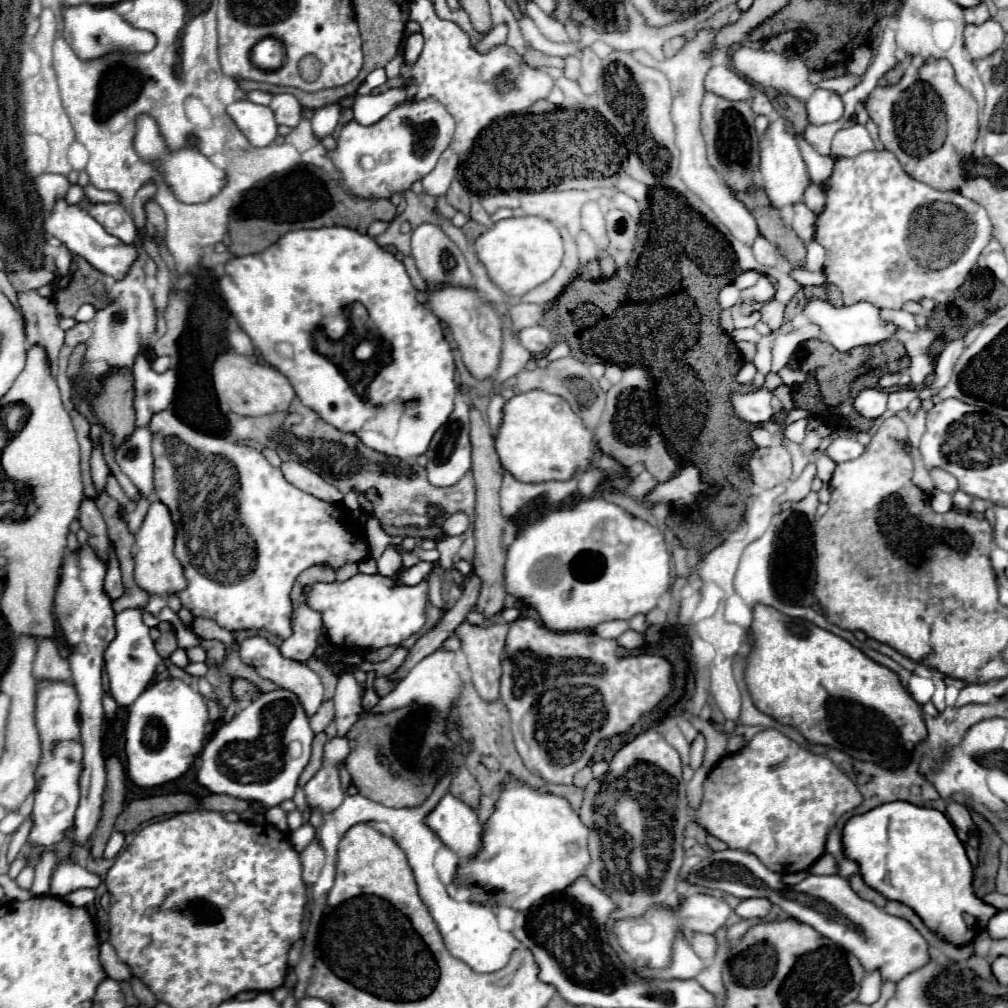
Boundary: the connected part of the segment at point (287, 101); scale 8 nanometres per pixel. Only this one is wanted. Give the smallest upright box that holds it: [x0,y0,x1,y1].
[270,93,302,127]

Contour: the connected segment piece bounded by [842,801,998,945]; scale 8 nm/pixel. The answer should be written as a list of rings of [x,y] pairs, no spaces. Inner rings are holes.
[[[892,801],[878,805],[862,815],[852,815],[842,829],[844,855],[858,863],[864,883],[876,889],[890,901],[900,901],[916,911],[924,925],[954,945],[968,945],[978,927],[984,927],[998,909],[980,901],[972,891],[972,865],[966,857],[964,845],[954,833],[952,823],[944,813],[928,807],[916,807],[906,801]]]

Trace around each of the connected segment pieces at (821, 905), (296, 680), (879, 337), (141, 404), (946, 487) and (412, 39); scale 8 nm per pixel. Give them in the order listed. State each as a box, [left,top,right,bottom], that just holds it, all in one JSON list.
[[686,849,930,981],[240,635,324,717],[802,297,896,351],[132,345,176,427],[930,469,958,493],[404,32,423,65]]

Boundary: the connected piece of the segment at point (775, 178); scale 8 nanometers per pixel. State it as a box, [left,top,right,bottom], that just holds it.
[760,119,810,207]

